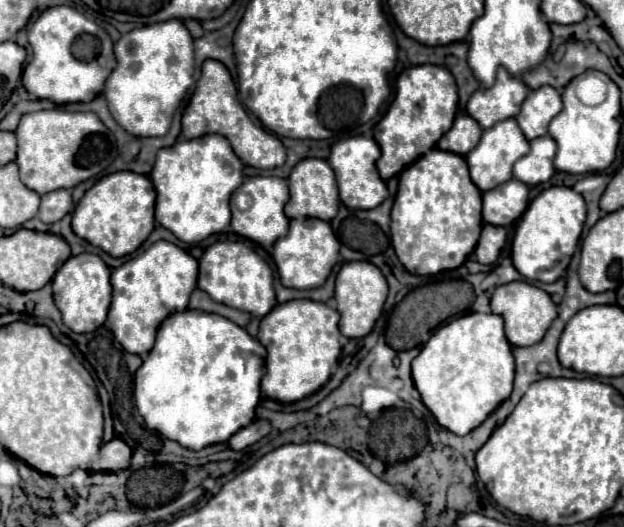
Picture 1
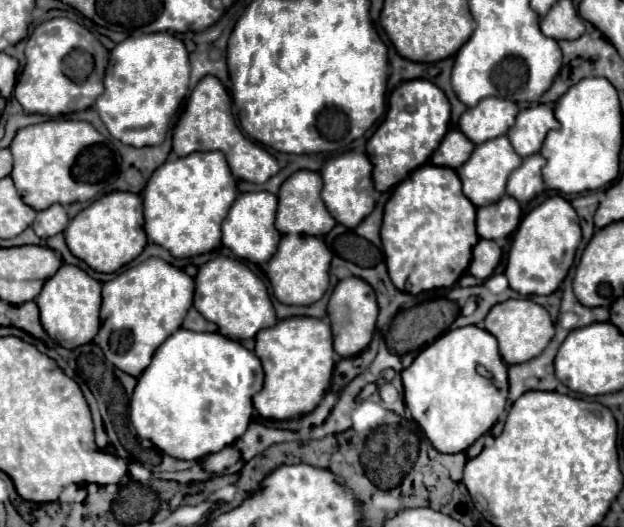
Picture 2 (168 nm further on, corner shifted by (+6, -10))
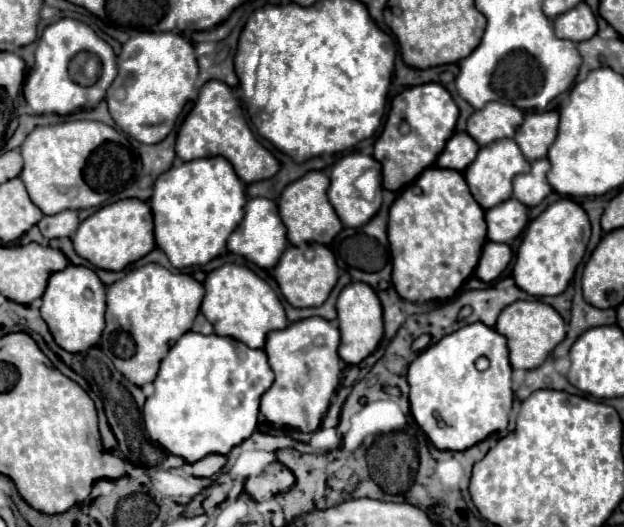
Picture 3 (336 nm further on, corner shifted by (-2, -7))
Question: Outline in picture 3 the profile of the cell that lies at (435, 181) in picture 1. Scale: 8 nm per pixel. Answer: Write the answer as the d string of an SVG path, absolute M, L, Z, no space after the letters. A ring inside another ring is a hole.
M428 167L422 175L412 181L390 207L388 241L392 253L392 283L404 301L426 303L438 299L450 299L462 283L472 275L480 251L486 243L484 211L472 199L472 193L460 171L444 171L440 167Z

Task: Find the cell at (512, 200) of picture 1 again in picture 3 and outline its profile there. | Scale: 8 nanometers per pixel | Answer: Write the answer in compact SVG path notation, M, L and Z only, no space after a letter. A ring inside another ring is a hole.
M508 199L486 211L488 241L510 243L528 223L528 209L518 199Z

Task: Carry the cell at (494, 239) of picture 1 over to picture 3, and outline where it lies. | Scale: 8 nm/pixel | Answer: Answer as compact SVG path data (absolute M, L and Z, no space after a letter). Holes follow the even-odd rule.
M488 241L484 245L484 251L482 251L482 257L478 261L478 267L476 267L476 277L490 283L494 279L500 277L500 273L506 269L506 265L510 263L512 259L512 249L506 245L506 243L494 243L494 241Z

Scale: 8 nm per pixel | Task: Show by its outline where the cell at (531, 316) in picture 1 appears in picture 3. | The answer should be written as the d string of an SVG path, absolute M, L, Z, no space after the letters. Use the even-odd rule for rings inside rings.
M516 301L508 305L496 323L496 331L508 339L510 365L514 369L536 369L552 353L552 349L564 339L566 323L556 309L542 301Z

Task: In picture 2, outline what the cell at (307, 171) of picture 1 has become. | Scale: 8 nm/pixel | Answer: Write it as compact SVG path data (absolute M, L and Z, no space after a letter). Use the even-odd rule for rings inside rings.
M298 170L294 172L278 192L278 214L276 214L276 228L282 234L312 234L312 236L326 236L334 228L336 220L328 214L324 202L320 202L320 174L312 170Z

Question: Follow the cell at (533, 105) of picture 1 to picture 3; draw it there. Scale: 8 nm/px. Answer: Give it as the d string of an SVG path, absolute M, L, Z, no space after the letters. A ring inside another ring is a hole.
M536 111L528 113L524 123L518 127L514 141L528 161L546 157L548 147L554 143L558 131L556 111Z

